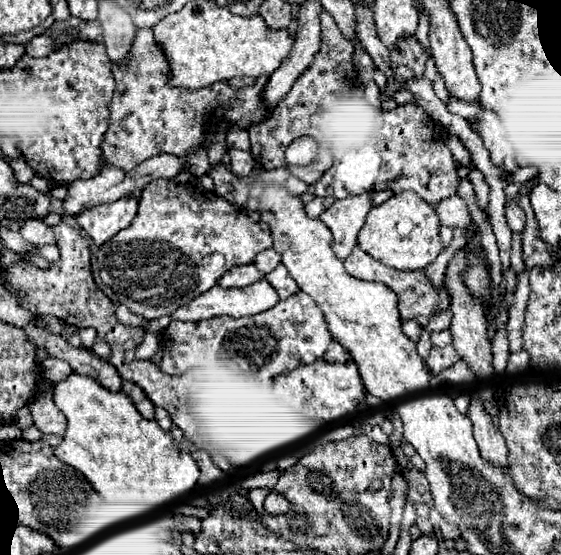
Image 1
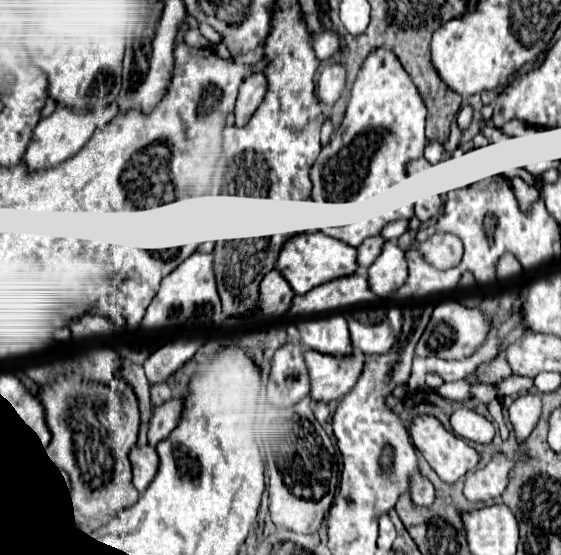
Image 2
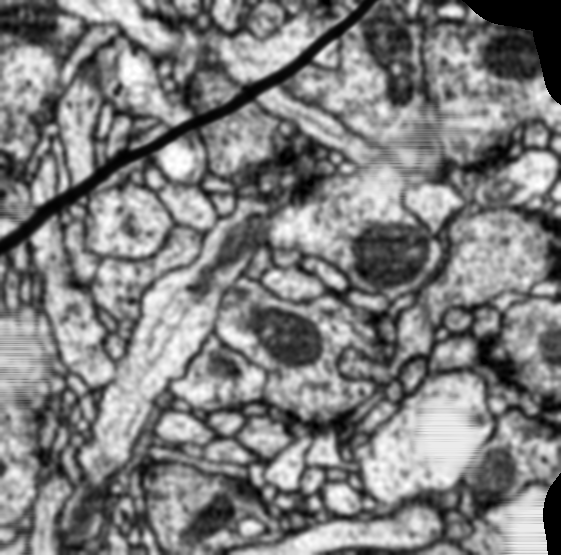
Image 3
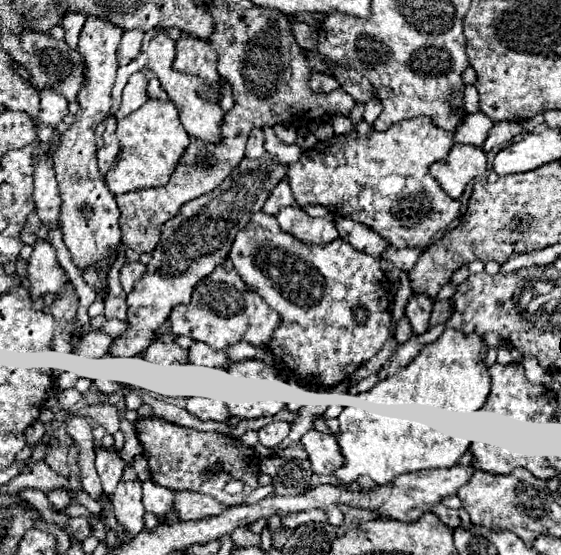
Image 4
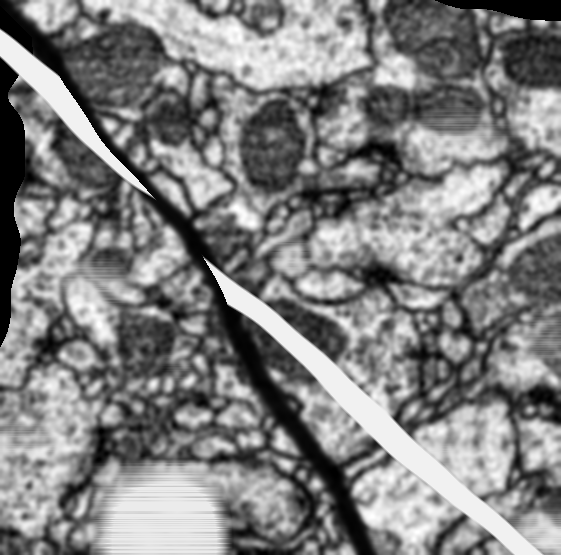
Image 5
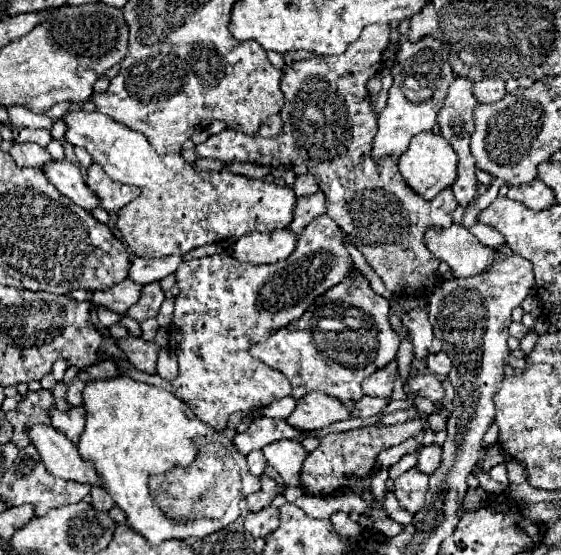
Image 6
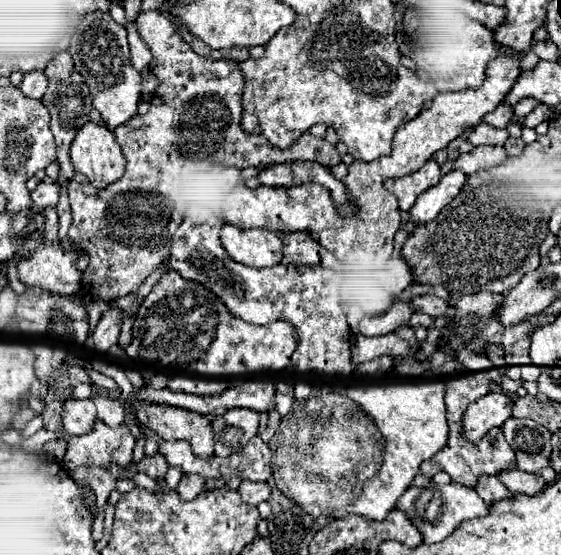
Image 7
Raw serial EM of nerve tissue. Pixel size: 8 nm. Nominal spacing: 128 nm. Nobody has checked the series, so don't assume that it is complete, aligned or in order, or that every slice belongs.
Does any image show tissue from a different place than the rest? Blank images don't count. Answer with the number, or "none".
2

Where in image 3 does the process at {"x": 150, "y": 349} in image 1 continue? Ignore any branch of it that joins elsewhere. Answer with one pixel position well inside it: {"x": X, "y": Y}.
{"x": 387, "y": 328}

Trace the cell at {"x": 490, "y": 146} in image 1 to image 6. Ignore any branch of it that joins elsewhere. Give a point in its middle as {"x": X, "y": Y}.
{"x": 536, "y": 196}

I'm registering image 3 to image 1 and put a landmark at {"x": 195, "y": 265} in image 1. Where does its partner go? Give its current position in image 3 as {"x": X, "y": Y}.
{"x": 344, "y": 253}

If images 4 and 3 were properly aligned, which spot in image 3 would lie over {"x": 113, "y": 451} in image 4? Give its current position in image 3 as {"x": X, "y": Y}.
{"x": 117, "y": 499}

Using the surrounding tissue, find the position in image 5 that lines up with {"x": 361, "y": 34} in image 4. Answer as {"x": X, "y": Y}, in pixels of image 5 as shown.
{"x": 373, "y": 96}

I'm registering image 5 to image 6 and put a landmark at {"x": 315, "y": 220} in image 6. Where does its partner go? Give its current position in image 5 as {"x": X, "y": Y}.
{"x": 272, "y": 253}

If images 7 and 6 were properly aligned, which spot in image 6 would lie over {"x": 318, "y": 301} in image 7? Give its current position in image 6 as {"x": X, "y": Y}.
{"x": 205, "y": 291}

